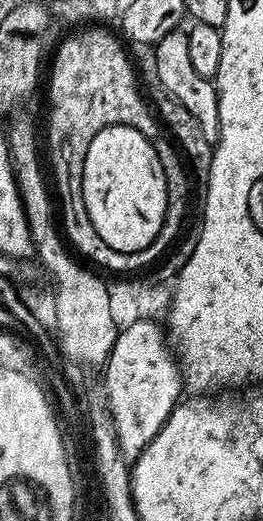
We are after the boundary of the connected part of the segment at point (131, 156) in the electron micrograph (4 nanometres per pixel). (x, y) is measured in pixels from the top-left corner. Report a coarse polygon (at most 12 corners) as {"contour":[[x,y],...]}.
{"contour":[[99,131],[83,163],[85,214],[114,254],[163,227],[152,140]]}

